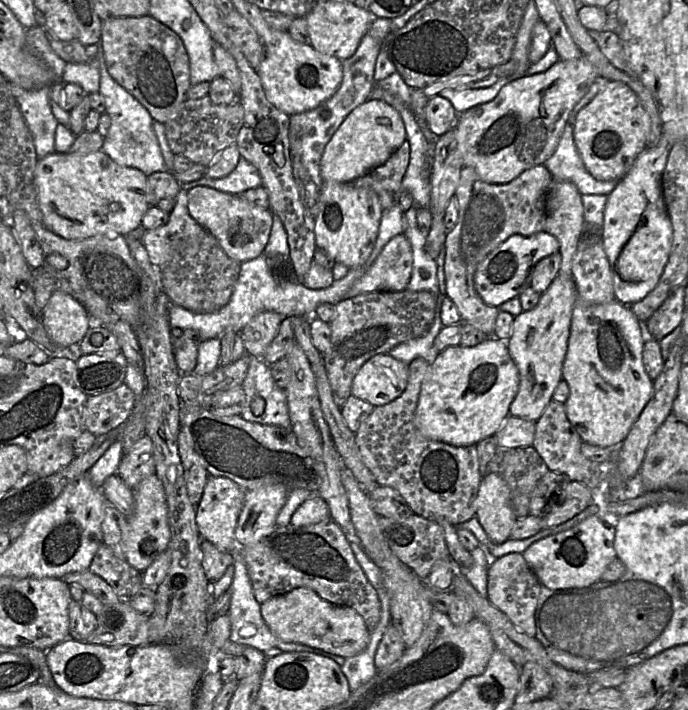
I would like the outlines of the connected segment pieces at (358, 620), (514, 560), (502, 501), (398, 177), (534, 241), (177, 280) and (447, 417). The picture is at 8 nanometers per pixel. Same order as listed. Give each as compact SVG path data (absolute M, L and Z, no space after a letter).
M307 587L268 599L261 604L260 612L270 630L281 640L318 648L344 658L361 653L370 641L365 621L354 609L332 604Z
M509 553L489 560L487 574L487 597L503 612L513 625L530 637L535 637L535 611L541 592L541 583L526 562L523 553Z
M488 473L483 476L475 509L479 522L492 542L501 544L510 538L518 517L512 507L510 489L501 475Z
M406 140L383 165L354 179L351 183L355 187L372 189L377 193L381 190L398 193L410 162L410 153L410 143Z
M541 231L524 236L514 234L488 254L478 265L474 274L474 287L482 301L492 307L516 298L530 286L532 273L536 264L560 250L560 243L552 234Z
M205 229L198 237L180 239L178 236L172 236L170 258L158 269L162 289L169 296L172 305L204 314L218 311L229 302L239 277L241 264L231 259L216 238Z
M487 337L473 347L450 346L435 354L422 382L415 411L414 423L425 438L453 446L477 445L481 440L494 436L509 416L510 405L519 388L518 369L512 360L506 341Z

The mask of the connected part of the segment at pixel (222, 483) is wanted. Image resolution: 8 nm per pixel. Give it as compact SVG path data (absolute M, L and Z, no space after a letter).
M209 476L201 500L196 506L196 522L201 540L205 539L220 551L235 553L238 544L235 540L235 528L242 510L246 490L225 477Z

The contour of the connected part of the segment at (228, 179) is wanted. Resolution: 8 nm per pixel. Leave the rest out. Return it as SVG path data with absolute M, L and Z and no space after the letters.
M241 157L237 167L229 175L219 179L203 177L183 184L180 189L189 191L195 187L208 187L223 193L240 195L260 186L262 186L262 179L258 169Z

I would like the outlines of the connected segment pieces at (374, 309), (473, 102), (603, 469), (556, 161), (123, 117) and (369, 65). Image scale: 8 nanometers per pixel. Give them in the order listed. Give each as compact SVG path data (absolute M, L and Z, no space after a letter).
M403 290L399 292L369 292L345 298L335 306L336 316L329 324L331 329L330 347L322 355L333 398L336 404L341 407L352 395L353 379L367 360L378 354L388 354L395 346L427 334L434 320L436 302L433 295L428 291Z
M507 77L498 80L491 86L483 88L471 88L465 90L445 88L439 92L439 96L449 100L456 112L461 113L474 106L491 101L506 84L508 84Z
M551 400L541 417L535 422L532 447L541 456L550 471L564 474L571 481L580 482L594 490L610 475L614 463L613 460L603 463L590 461L581 453L582 443L581 437L567 418L565 405Z
M567 122L555 152L543 165L551 172L553 180L574 183L581 195L609 195L620 180L600 181L586 169L574 141L573 126Z
M99 42L98 54L100 62L99 93L105 100L105 113L111 119L102 150L118 165L136 168L146 176L166 170L165 161L153 130L153 119L147 110L124 88L122 88L106 70L103 50Z
M382 17L374 20L362 38L356 52L350 58L342 61L342 81L337 91L330 98L314 109L290 116L290 126L295 128L295 131L301 132L301 161L320 190L323 188L324 182L320 172L320 162L325 147L346 117L356 107L370 98L371 92L376 85L374 80L375 63L383 40L391 31L391 20Z

